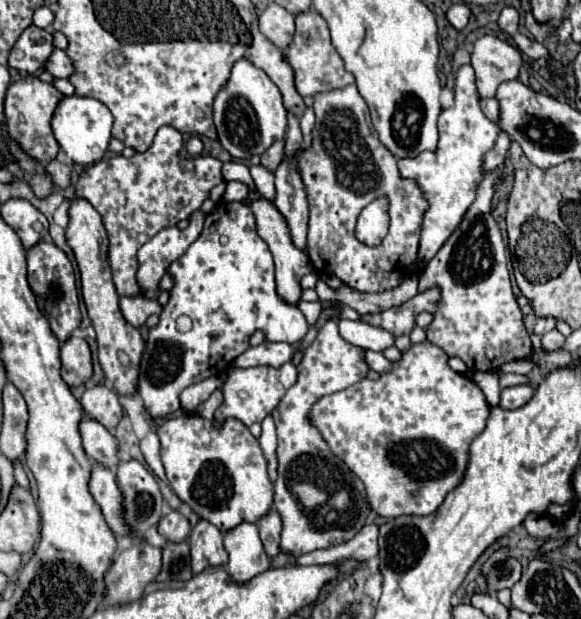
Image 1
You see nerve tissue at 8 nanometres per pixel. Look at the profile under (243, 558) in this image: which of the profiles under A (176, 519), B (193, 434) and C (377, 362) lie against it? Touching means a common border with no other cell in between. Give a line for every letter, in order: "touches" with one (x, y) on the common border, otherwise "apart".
A: apart
B: touches (240, 524)
C: apart

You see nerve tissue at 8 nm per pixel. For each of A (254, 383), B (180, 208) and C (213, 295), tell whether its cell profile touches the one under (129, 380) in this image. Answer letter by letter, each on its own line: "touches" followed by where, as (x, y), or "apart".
A: apart
B: touches (107, 240)
C: touches (139, 365)

